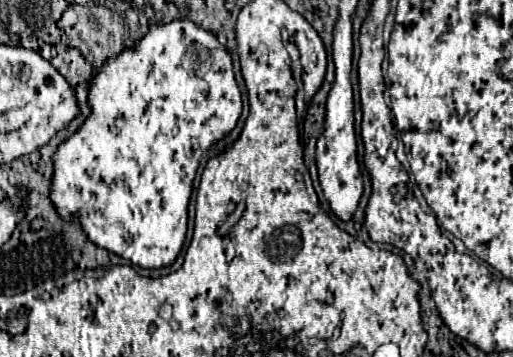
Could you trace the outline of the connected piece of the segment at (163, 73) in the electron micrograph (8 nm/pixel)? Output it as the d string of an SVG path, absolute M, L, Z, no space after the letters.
M184 17L174 19L166 25L150 25L146 35L138 41L138 45L134 45L134 49L124 47L118 55L108 57L102 67L94 69L94 73L90 77L90 87L88 87L88 103L90 103L90 117L86 117L82 127L74 135L70 135L66 141L62 141L56 149L56 153L52 155L54 173L50 179L50 195L48 195L50 203L54 203L60 217L64 217L64 219L72 217L74 221L80 221L82 231L86 233L88 241L92 241L94 245L98 245L106 251L112 251L142 269L160 269L160 267L172 265L184 245L186 225L188 225L188 203L190 203L190 195L192 195L192 181L194 181L196 169L198 169L202 157L210 151L210 147L214 143L218 143L220 139L224 139L236 127L240 113L242 113L240 89L234 79L232 57L230 57L228 49L218 41L218 37L210 29L202 29L200 25L196 25Z

